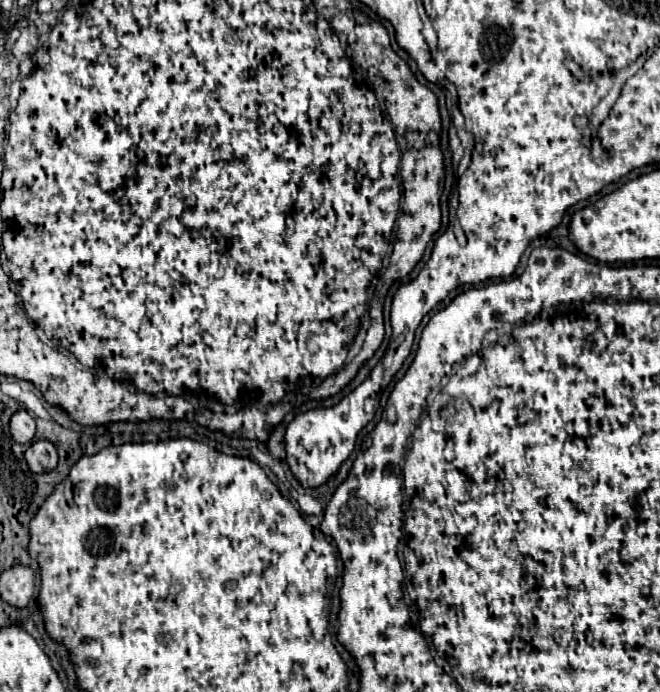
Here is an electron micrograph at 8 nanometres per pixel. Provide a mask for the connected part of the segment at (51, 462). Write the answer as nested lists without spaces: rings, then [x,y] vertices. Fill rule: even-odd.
[[[35,440],[25,452],[25,460],[31,472],[51,472],[57,466],[57,450],[49,440]]]

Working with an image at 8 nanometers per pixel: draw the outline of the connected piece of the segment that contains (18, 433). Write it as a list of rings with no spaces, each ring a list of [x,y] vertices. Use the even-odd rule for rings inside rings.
[[[19,410],[11,416],[11,436],[19,444],[31,444],[33,442],[35,420],[25,410]]]

